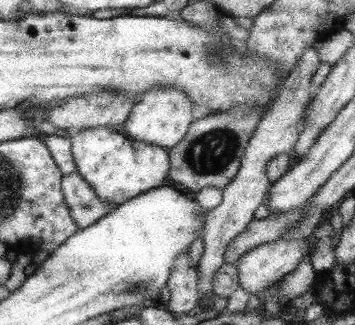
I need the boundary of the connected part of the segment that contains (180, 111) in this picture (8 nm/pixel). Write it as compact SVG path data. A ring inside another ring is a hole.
M172 86L154 87L151 91L144 93L143 101L137 101L135 104L134 110L124 125L126 132L134 139L170 150L182 141L193 125L193 106L195 106L193 100L182 88Z

